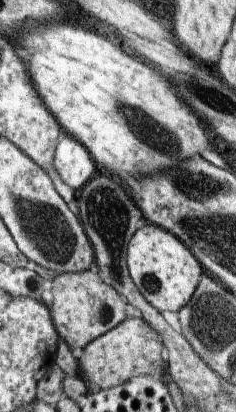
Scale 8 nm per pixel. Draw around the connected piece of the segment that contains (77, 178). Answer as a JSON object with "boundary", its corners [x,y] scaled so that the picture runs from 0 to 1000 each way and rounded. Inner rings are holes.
{"boundary":[[[267,323],[246,342],[229,403],[267,442],[331,466],[352,447],[424,413],[419,403],[335,340]]]}

